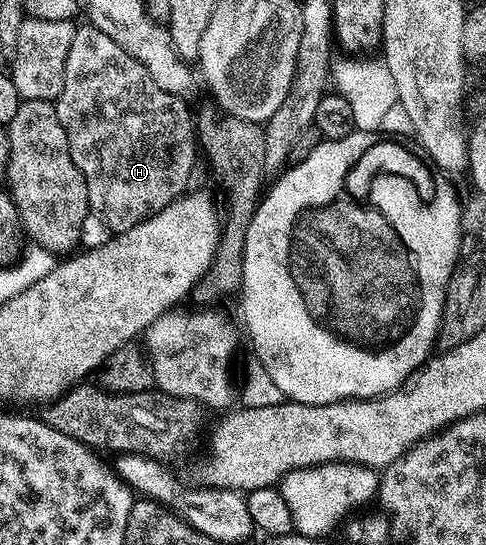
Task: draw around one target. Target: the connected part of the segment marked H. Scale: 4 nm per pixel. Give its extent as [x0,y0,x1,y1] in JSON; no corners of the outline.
[54,24,198,234]

